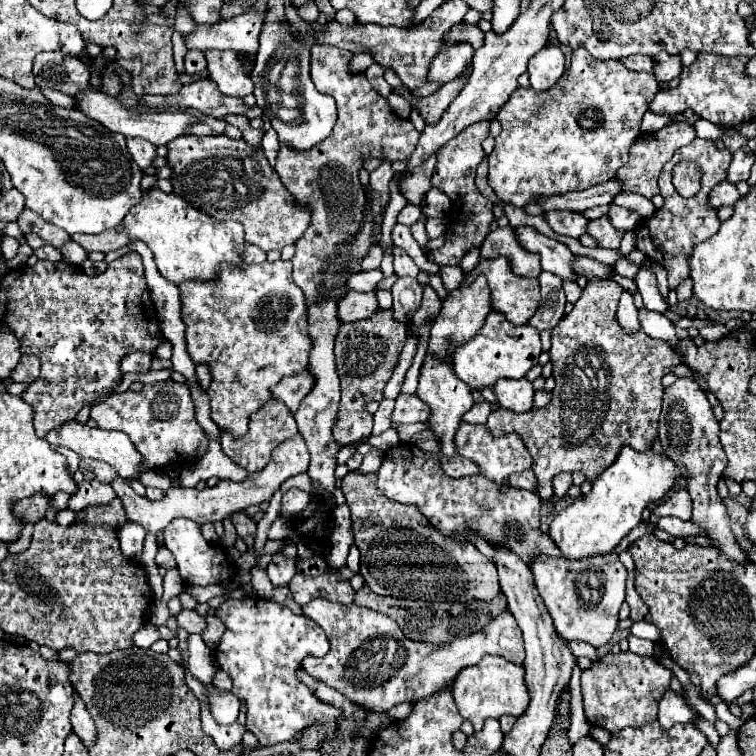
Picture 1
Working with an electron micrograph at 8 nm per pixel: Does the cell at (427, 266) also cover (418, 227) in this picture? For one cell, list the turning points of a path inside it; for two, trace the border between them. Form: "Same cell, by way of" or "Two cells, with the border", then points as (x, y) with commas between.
Two cells, with the border (410, 228), (413, 238), (415, 238), (415, 240), (419, 243), (419, 246), (425, 251), (425, 254), (428, 255)

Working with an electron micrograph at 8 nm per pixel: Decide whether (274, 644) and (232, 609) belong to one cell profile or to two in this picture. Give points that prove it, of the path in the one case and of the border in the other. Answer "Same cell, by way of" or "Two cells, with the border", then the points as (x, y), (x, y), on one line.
Same cell, by way of (250, 626)

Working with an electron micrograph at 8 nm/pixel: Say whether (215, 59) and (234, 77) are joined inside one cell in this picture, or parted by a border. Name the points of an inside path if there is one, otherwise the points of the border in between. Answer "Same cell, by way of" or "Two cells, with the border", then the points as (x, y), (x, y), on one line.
Same cell, by way of (221, 71)

